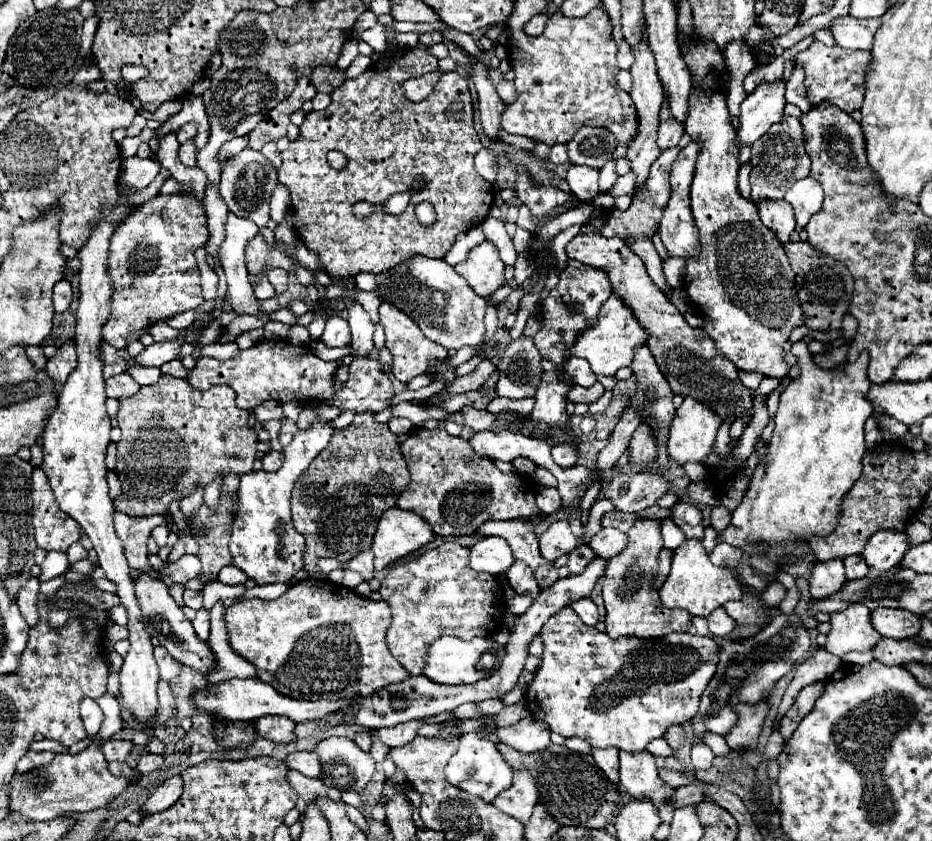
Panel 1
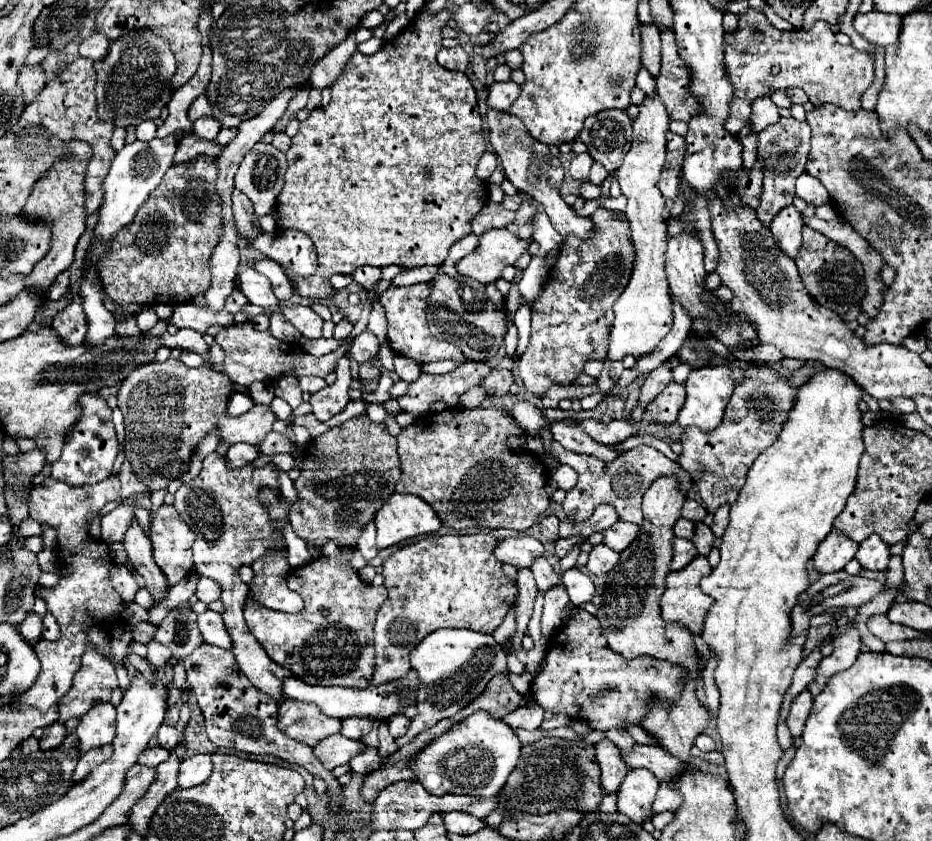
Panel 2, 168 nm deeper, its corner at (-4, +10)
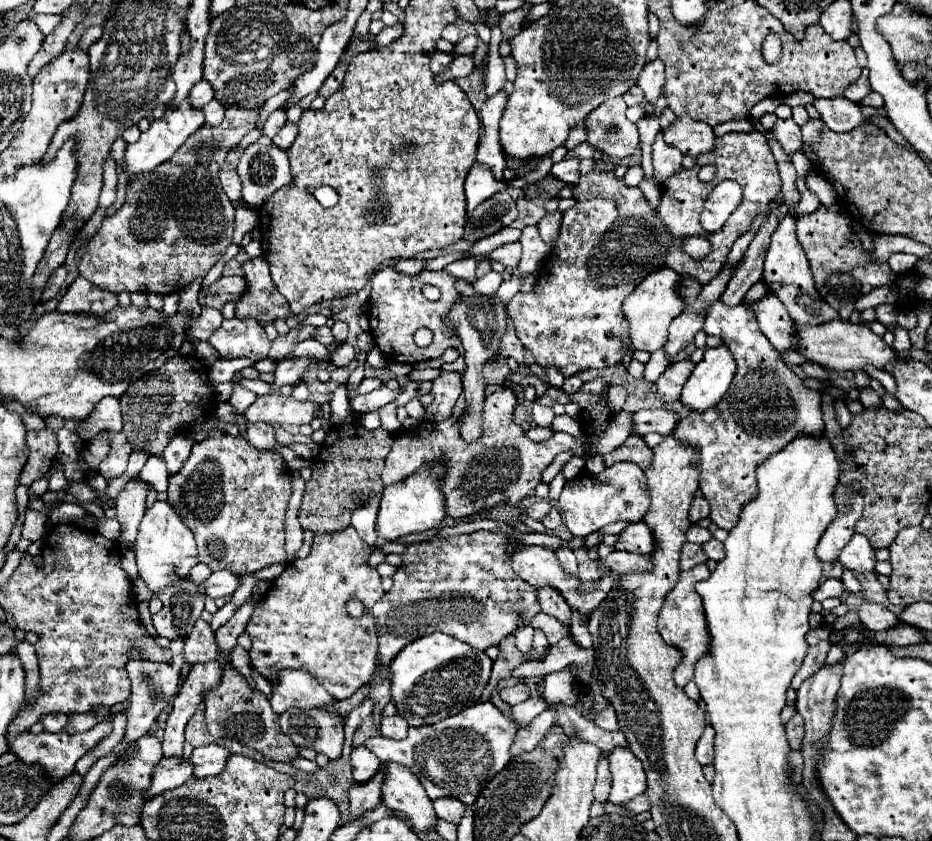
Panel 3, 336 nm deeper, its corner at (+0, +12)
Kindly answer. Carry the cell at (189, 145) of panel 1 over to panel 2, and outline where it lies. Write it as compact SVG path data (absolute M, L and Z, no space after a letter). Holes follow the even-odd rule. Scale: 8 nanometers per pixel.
M202 117L202 119L196 119L194 123L194 135L202 137L202 139L214 139L222 129L222 123L218 123L218 119L214 117Z

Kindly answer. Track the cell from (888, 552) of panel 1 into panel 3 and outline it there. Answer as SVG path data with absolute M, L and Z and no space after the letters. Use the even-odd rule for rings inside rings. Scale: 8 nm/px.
M854 535L852 541L842 549L840 553L840 563L852 571L858 571L858 573L868 573L868 571L874 571L874 565L876 565L876 555L874 555L874 547L870 545L870 541L862 535Z

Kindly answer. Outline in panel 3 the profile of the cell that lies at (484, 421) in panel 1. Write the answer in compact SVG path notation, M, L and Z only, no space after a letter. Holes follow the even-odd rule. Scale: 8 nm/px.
M650 409L650 411L638 411L632 415L634 435L648 435L648 433L660 433L660 435L670 435L674 425L678 423L676 415L668 409Z

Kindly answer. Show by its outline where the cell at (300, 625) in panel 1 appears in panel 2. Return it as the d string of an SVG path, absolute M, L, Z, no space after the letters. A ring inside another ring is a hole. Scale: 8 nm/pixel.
M342 547L342 554L337 557L318 557L312 559L288 575L290 591L296 591L304 597L304 609L296 615L288 615L282 611L272 611L254 601L246 601L244 619L250 633L264 647L268 657L290 669L296 677L310 685L340 685L340 687L368 687L374 673L374 619L378 607L386 601L386 587L374 587L372 583L364 583L356 569L350 565L352 547Z

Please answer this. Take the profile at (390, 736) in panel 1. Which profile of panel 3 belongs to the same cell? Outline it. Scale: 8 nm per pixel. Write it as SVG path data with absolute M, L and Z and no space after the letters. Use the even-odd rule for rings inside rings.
M400 715L394 717L384 717L380 733L388 739L404 739L408 735L408 721Z

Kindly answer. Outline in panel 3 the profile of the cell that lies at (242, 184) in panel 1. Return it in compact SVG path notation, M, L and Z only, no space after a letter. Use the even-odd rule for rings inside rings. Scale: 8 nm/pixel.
M264 135L244 149L238 175L242 181L242 201L252 207L262 207L274 191L292 183L286 151L278 149Z

